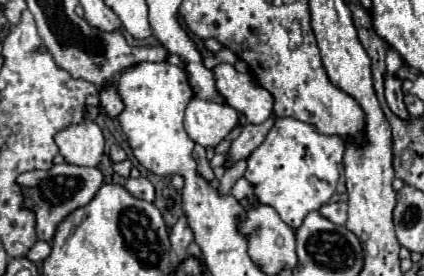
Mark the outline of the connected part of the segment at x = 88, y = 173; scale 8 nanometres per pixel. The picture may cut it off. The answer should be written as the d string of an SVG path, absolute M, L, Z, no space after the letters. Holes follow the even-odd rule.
M57 164L51 170L33 170L17 178L25 188L25 206L37 214L37 236L43 242L51 242L57 226L77 208L89 204L97 190L103 186L105 176L99 168L75 166L75 164ZM95 180L95 184L93 184Z

